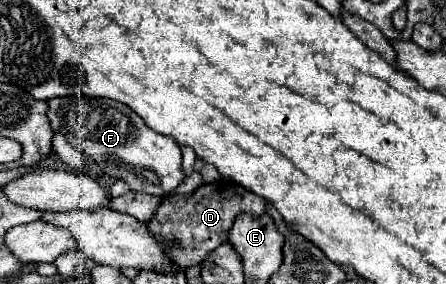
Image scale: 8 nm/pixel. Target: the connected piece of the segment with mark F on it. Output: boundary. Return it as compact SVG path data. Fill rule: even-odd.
M57 97L47 103L47 117L53 131L63 133L75 149L89 155L107 175L125 179L133 191L163 197L185 181L187 175L181 167L181 147L175 139L147 129L145 121L127 105L93 97Z

